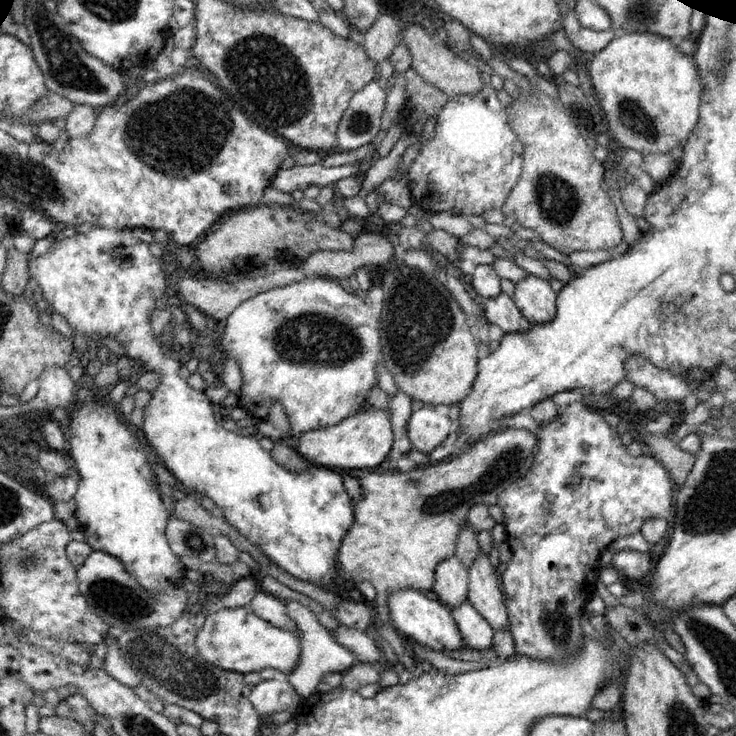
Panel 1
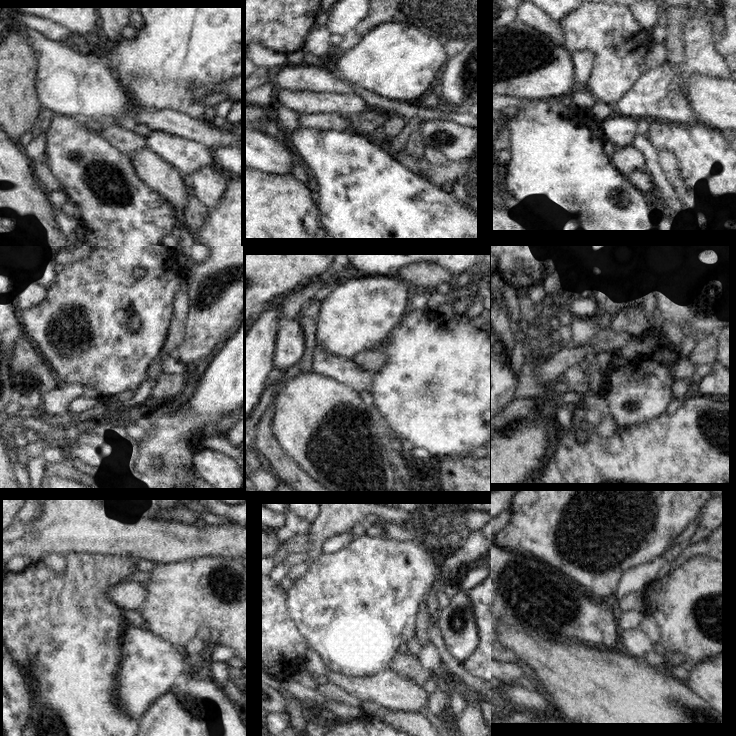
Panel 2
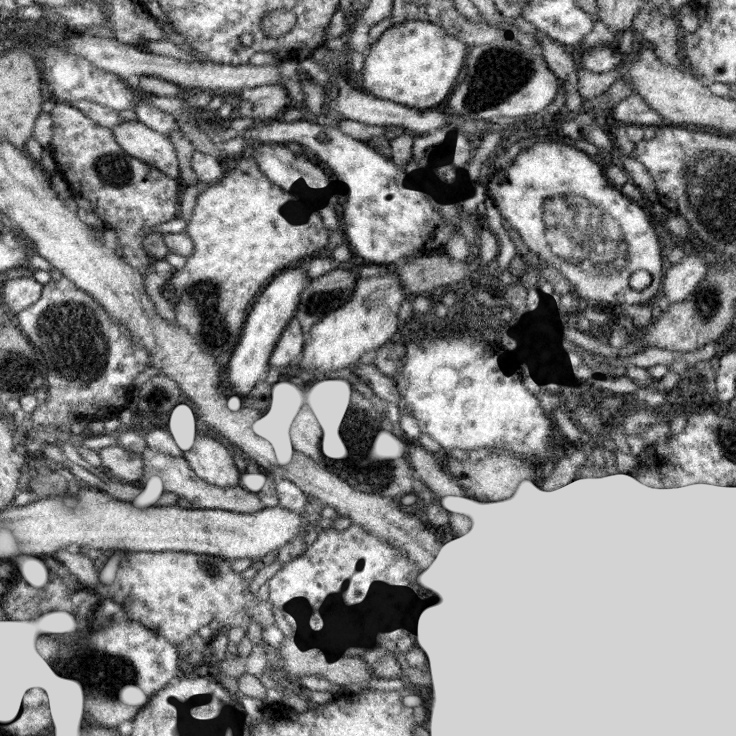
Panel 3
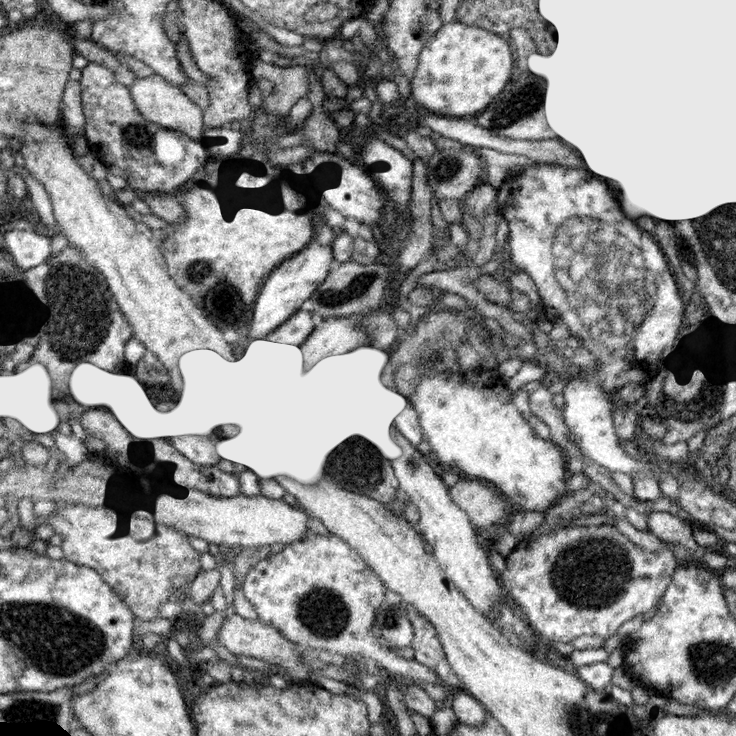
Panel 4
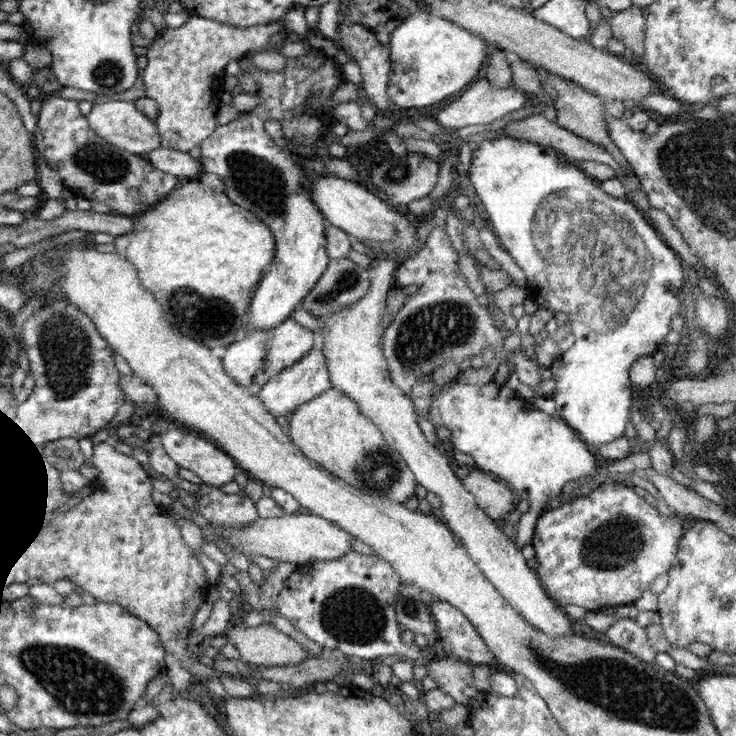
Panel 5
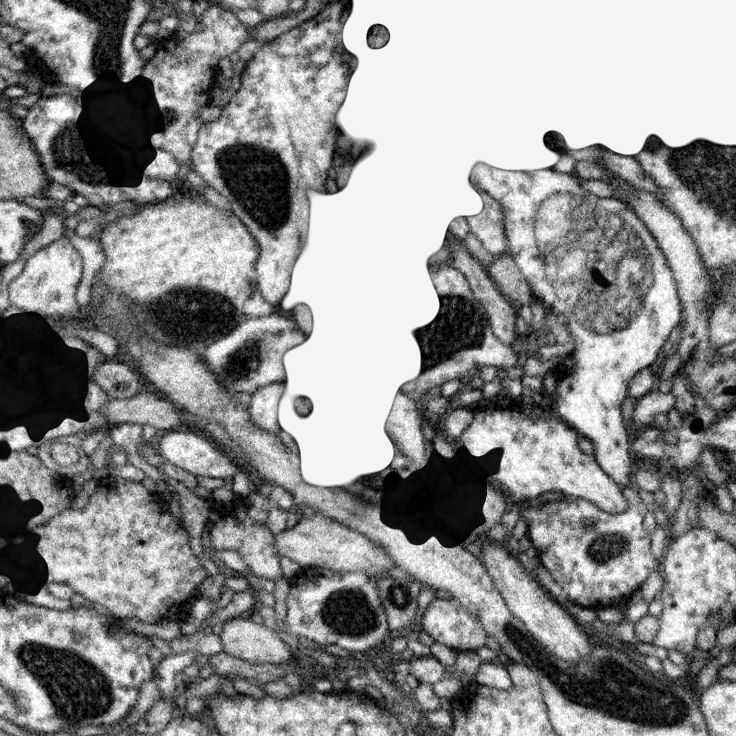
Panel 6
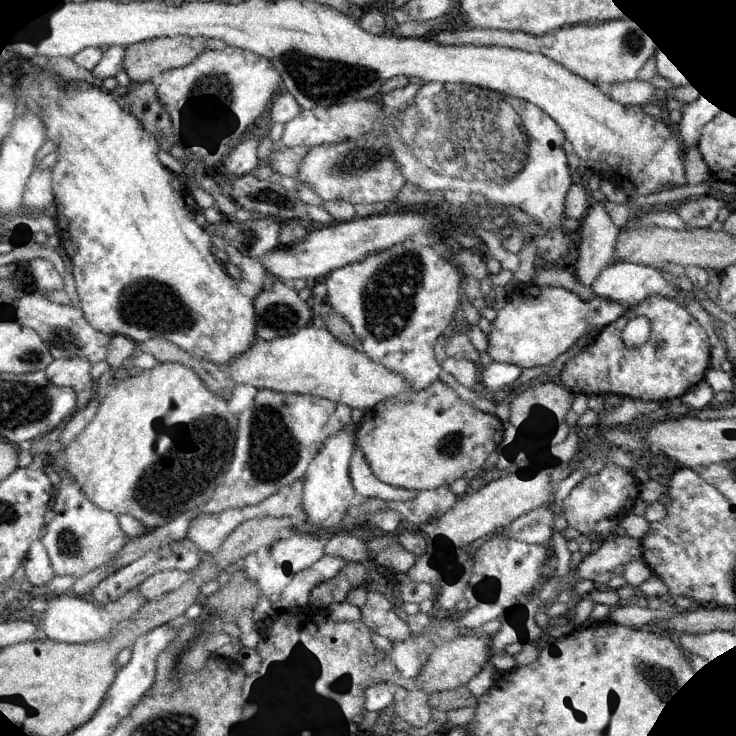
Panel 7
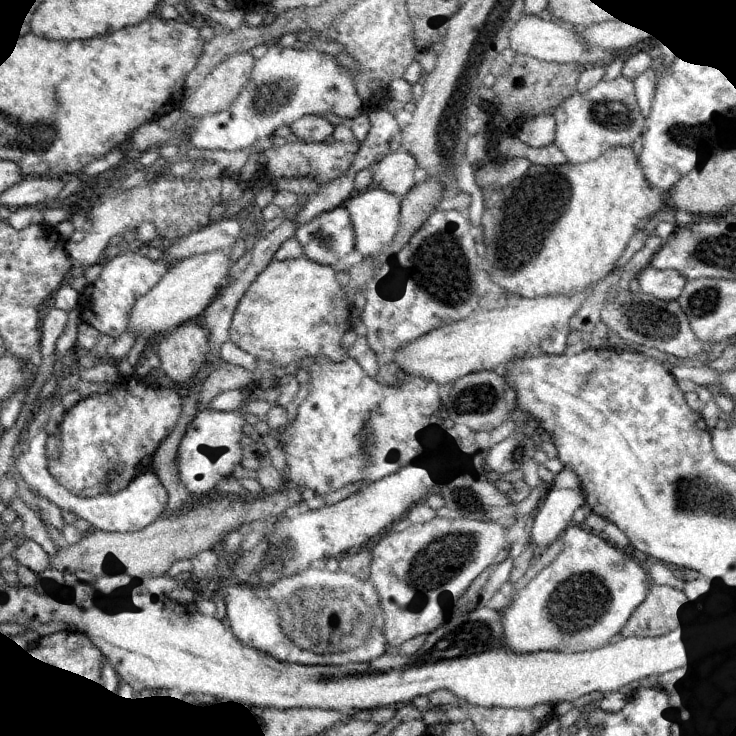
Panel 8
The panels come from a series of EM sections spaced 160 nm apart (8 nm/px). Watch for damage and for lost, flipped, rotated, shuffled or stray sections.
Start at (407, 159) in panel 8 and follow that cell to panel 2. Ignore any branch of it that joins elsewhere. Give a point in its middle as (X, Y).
(222, 472)

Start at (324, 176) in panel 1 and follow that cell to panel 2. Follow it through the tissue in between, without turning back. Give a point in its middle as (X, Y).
(495, 501)

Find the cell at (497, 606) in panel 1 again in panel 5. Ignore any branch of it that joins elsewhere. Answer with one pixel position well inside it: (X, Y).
(120, 123)

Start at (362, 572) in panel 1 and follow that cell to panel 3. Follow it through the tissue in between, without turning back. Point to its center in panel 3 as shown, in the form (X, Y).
(245, 229)

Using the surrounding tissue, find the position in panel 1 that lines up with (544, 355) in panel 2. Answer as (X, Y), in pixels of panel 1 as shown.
(192, 314)

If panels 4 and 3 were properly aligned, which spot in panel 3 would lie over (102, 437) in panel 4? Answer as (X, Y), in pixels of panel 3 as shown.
(113, 471)

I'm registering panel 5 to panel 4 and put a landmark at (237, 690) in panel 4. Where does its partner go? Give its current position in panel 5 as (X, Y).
(280, 704)

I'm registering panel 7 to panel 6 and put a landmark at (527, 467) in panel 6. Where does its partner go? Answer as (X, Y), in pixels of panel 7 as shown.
(552, 334)

